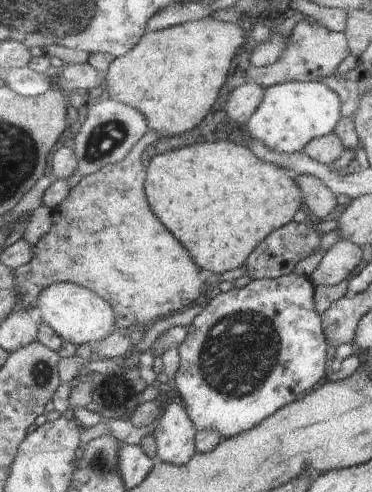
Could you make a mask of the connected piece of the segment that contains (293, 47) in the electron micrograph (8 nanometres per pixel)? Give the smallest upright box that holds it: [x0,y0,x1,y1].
[245,17,352,87]

